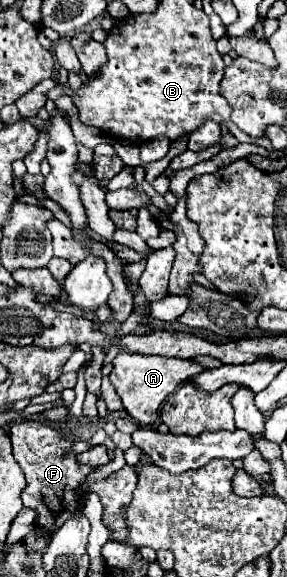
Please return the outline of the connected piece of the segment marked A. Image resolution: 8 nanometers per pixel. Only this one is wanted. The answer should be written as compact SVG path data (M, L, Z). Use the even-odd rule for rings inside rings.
M120 351L116 359L112 361L114 369L110 373L110 381L116 387L124 409L130 413L132 419L136 419L140 425L150 425L158 417L158 409L162 401L176 391L176 387L190 377L204 371L204 367L196 365L190 359L178 359L178 357L162 357L162 355L140 355L140 353L128 353Z

